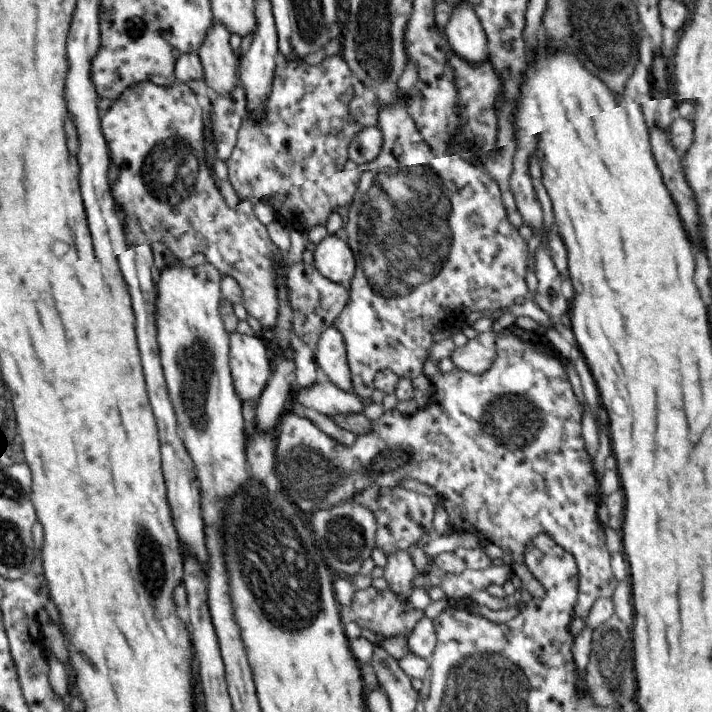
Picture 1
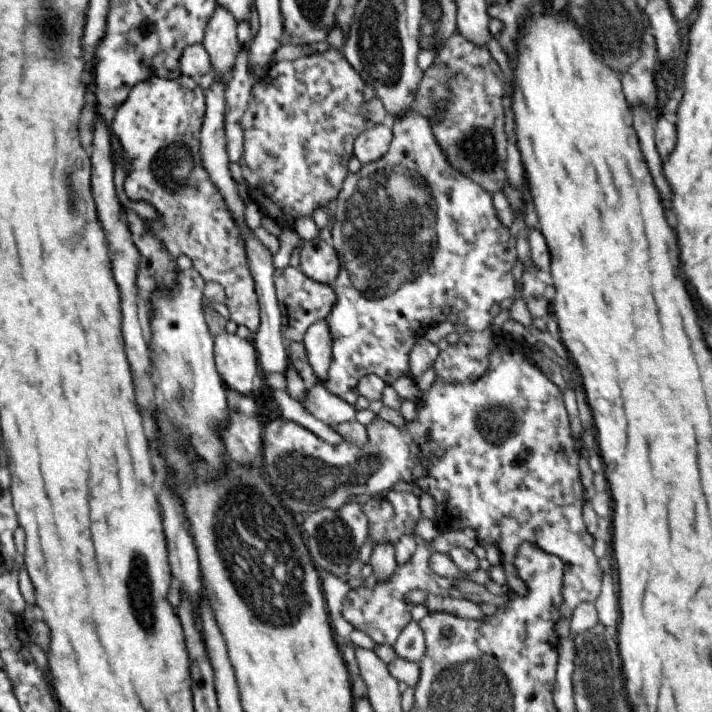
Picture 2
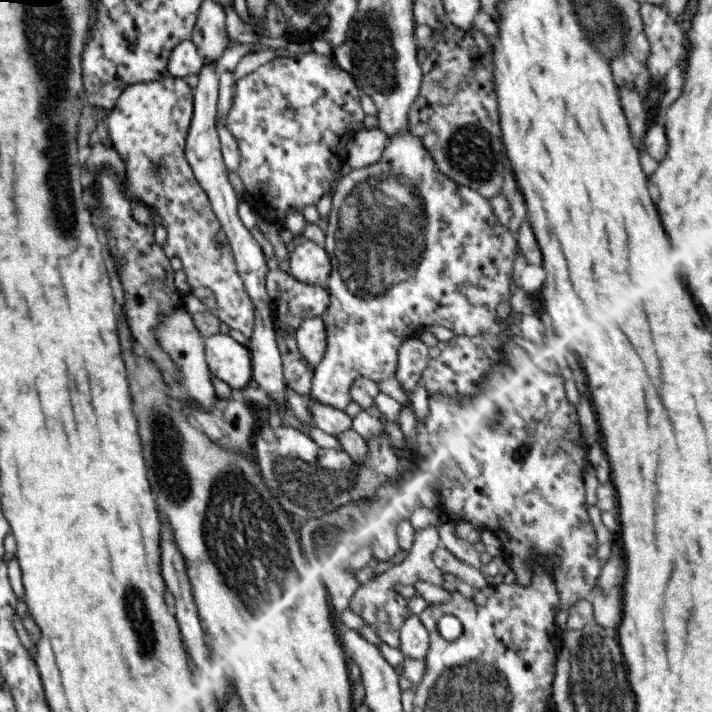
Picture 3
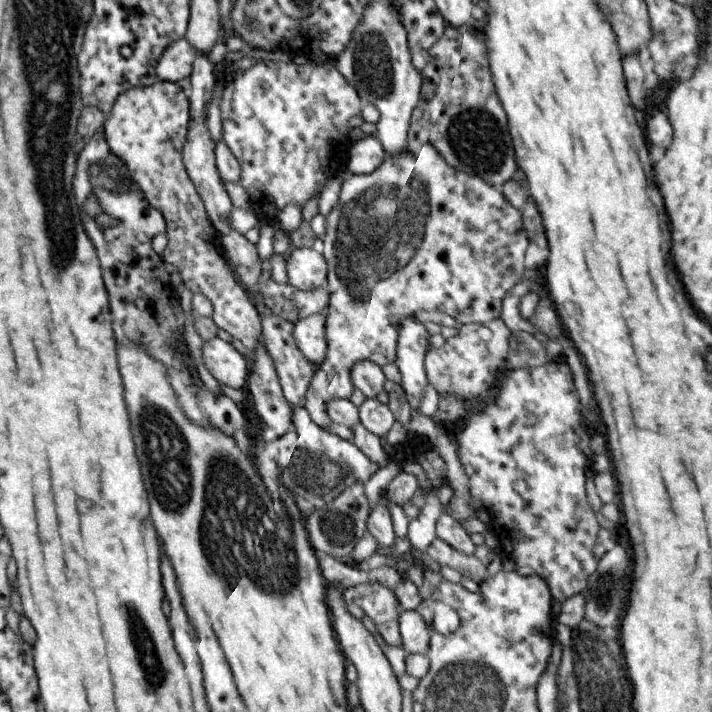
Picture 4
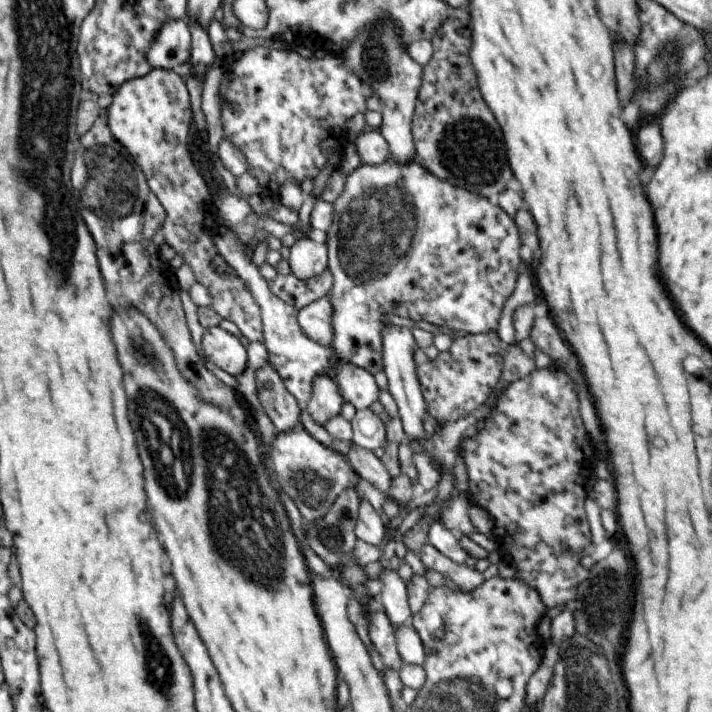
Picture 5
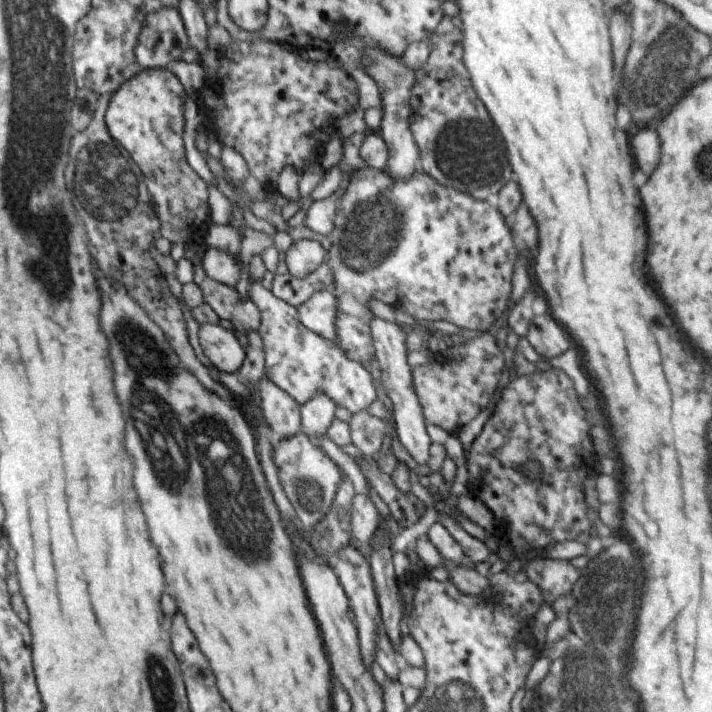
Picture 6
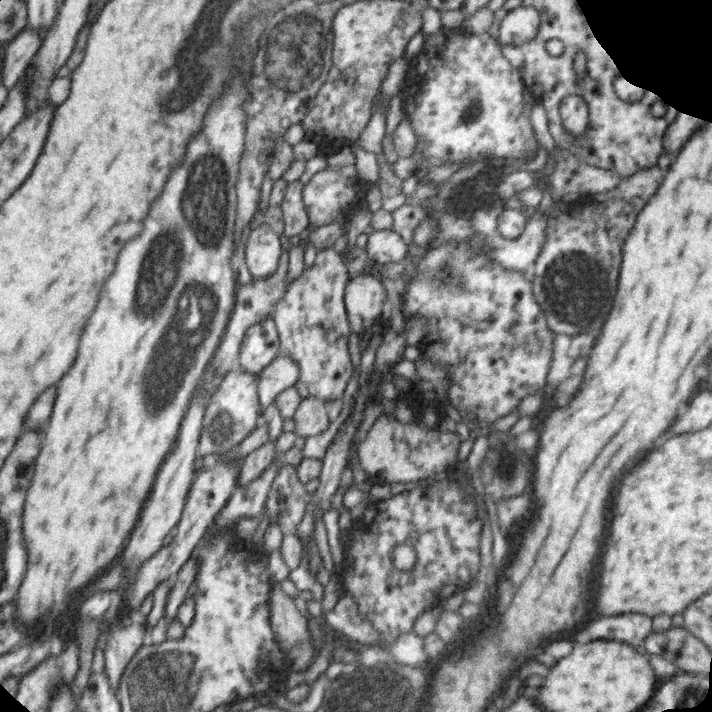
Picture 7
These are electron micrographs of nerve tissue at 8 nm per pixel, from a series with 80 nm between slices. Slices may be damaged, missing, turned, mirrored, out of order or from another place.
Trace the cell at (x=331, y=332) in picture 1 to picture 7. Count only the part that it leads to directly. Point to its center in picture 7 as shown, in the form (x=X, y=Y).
(x=364, y=296)

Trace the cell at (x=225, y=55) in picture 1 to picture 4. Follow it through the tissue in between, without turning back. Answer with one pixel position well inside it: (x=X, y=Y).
(x=204, y=33)

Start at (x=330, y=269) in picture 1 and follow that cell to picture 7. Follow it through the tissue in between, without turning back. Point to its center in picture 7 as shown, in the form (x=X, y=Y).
(x=388, y=247)

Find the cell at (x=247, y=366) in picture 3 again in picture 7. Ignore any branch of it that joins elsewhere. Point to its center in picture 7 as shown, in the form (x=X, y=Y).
(x=262, y=249)

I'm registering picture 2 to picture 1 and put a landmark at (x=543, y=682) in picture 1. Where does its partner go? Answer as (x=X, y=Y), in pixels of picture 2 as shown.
(x=532, y=685)

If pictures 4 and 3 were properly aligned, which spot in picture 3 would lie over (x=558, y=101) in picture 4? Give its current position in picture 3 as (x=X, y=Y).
(x=550, y=115)

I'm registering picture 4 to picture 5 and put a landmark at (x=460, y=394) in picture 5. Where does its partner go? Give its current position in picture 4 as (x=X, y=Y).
(x=464, y=384)

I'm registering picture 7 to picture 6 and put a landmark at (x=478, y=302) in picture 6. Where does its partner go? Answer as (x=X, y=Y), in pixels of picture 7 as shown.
(x=481, y=402)

